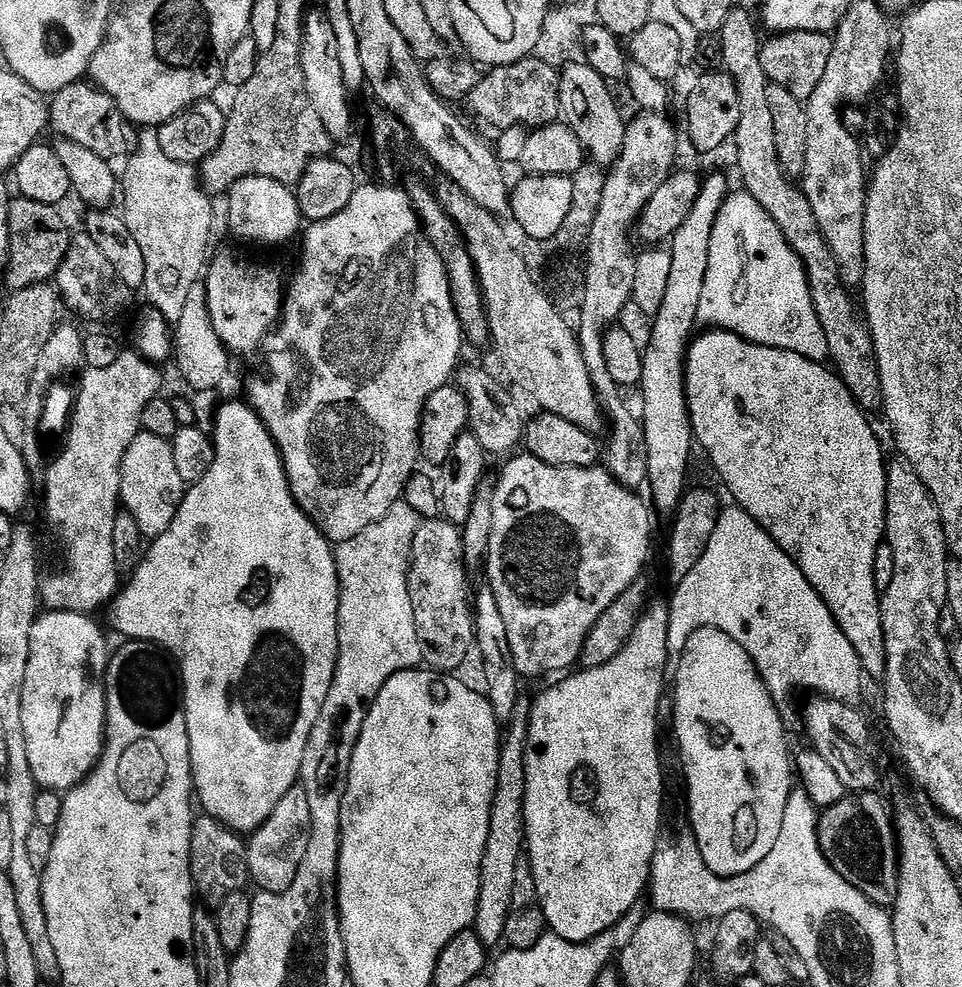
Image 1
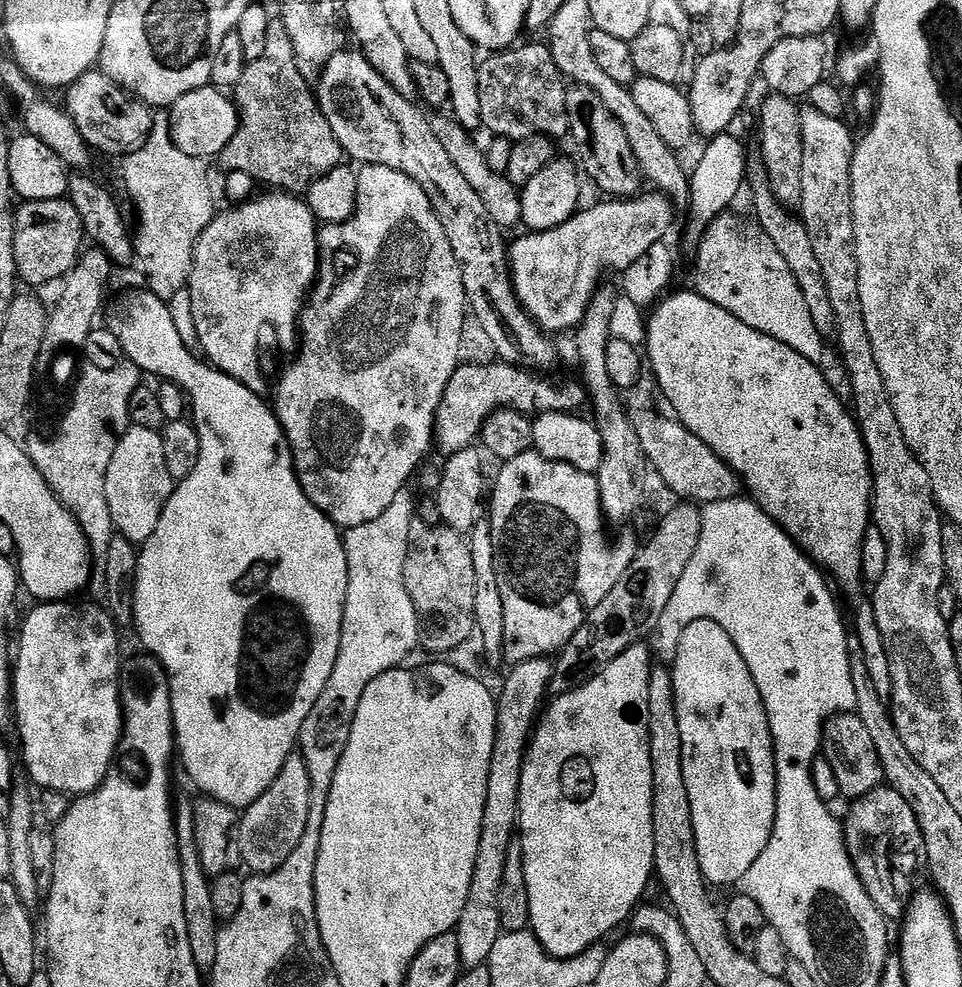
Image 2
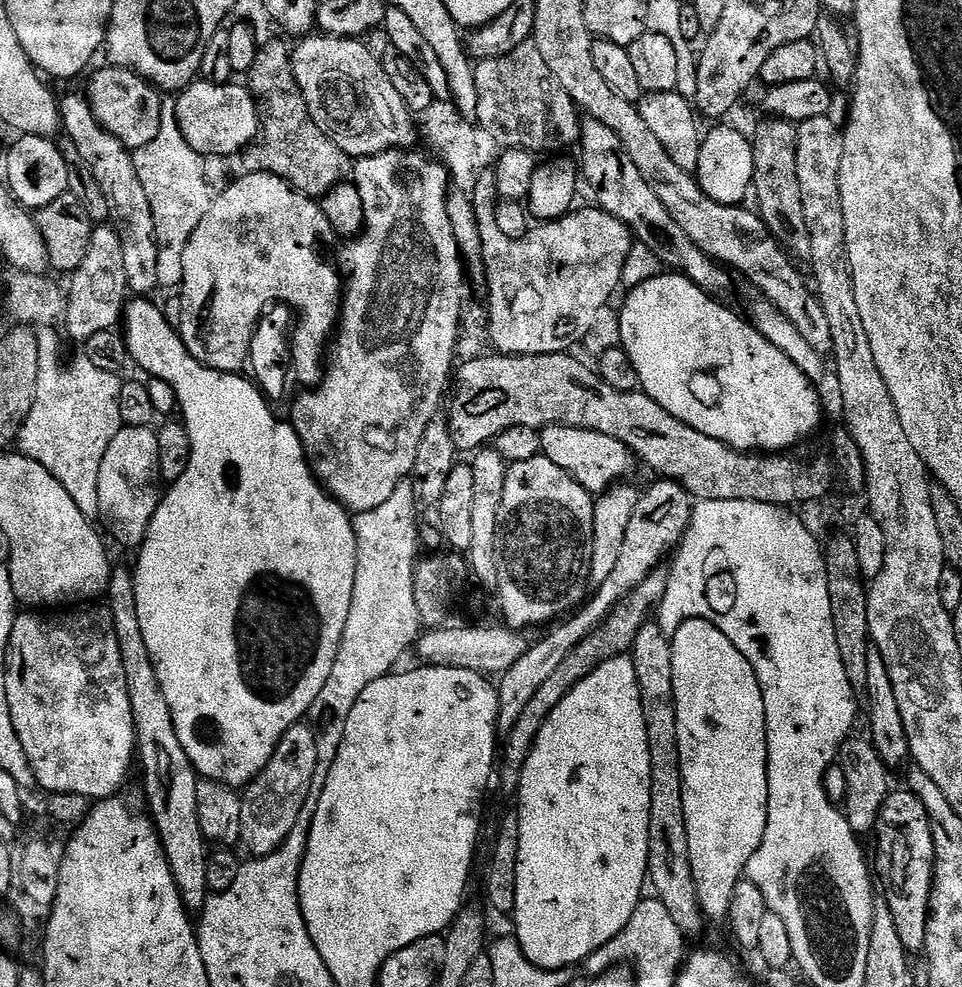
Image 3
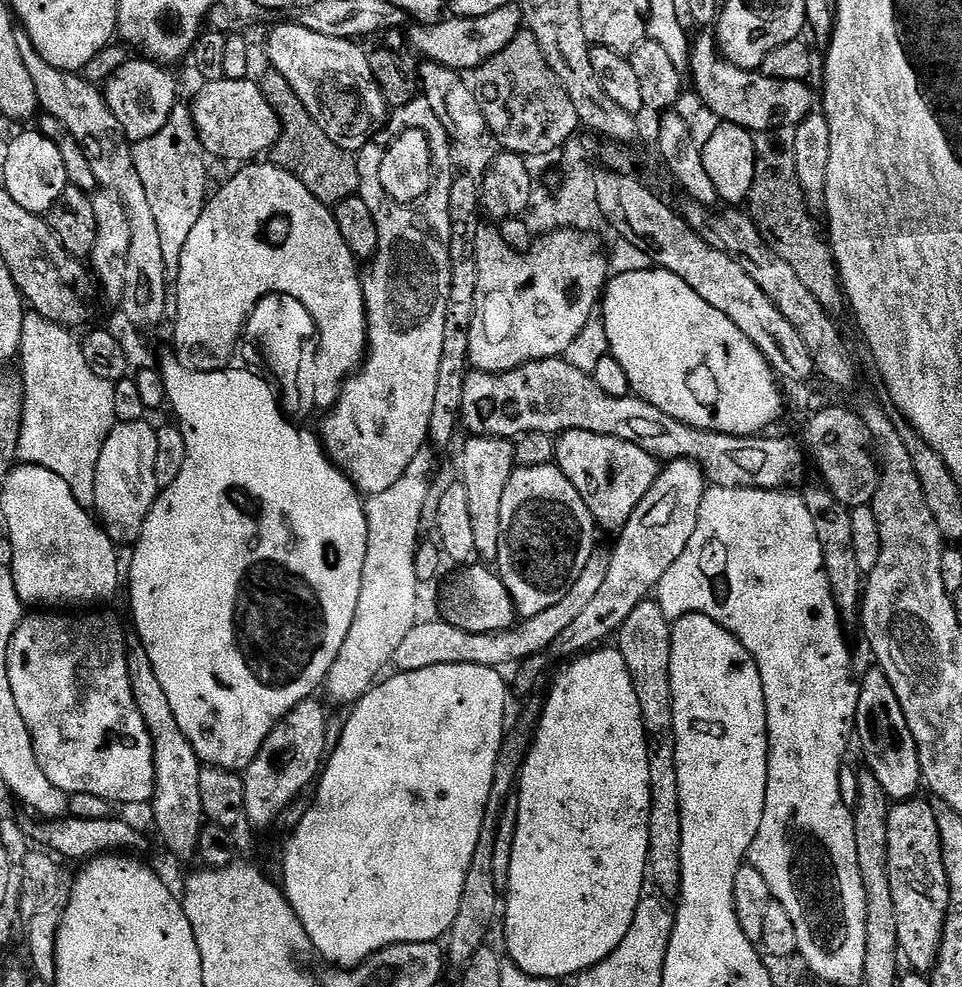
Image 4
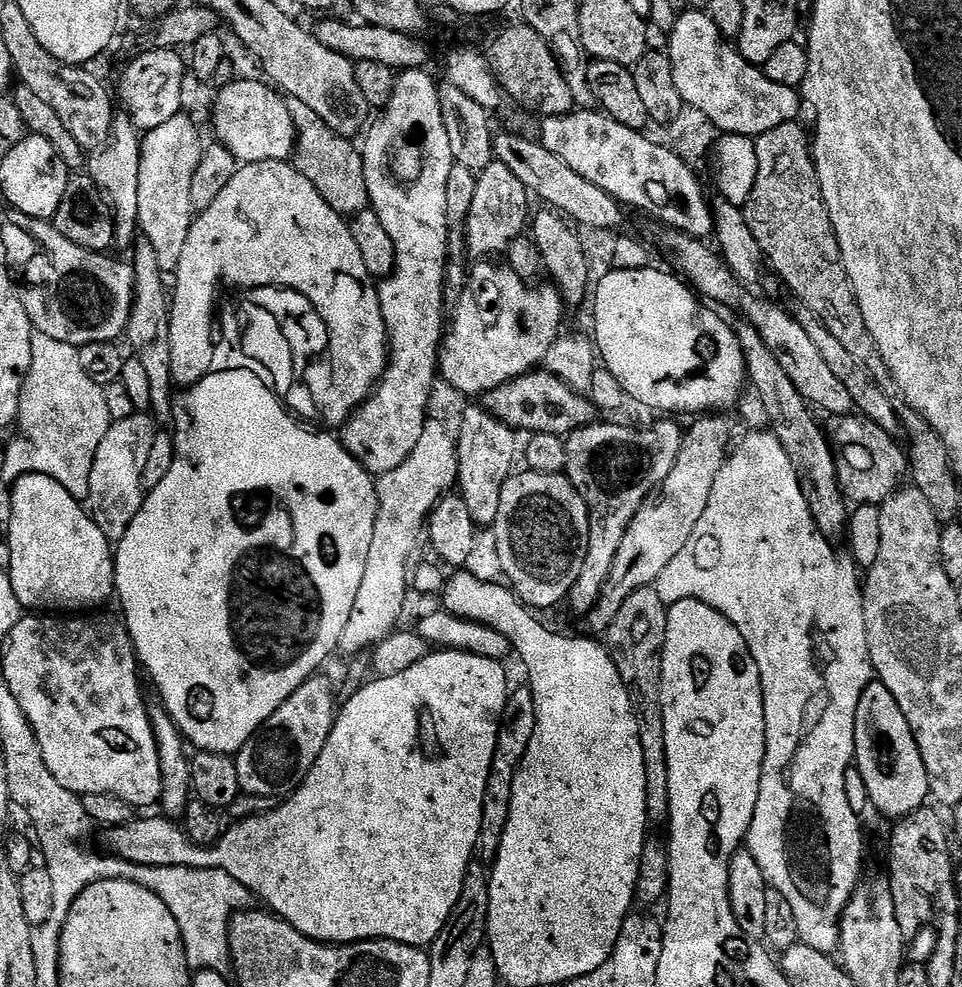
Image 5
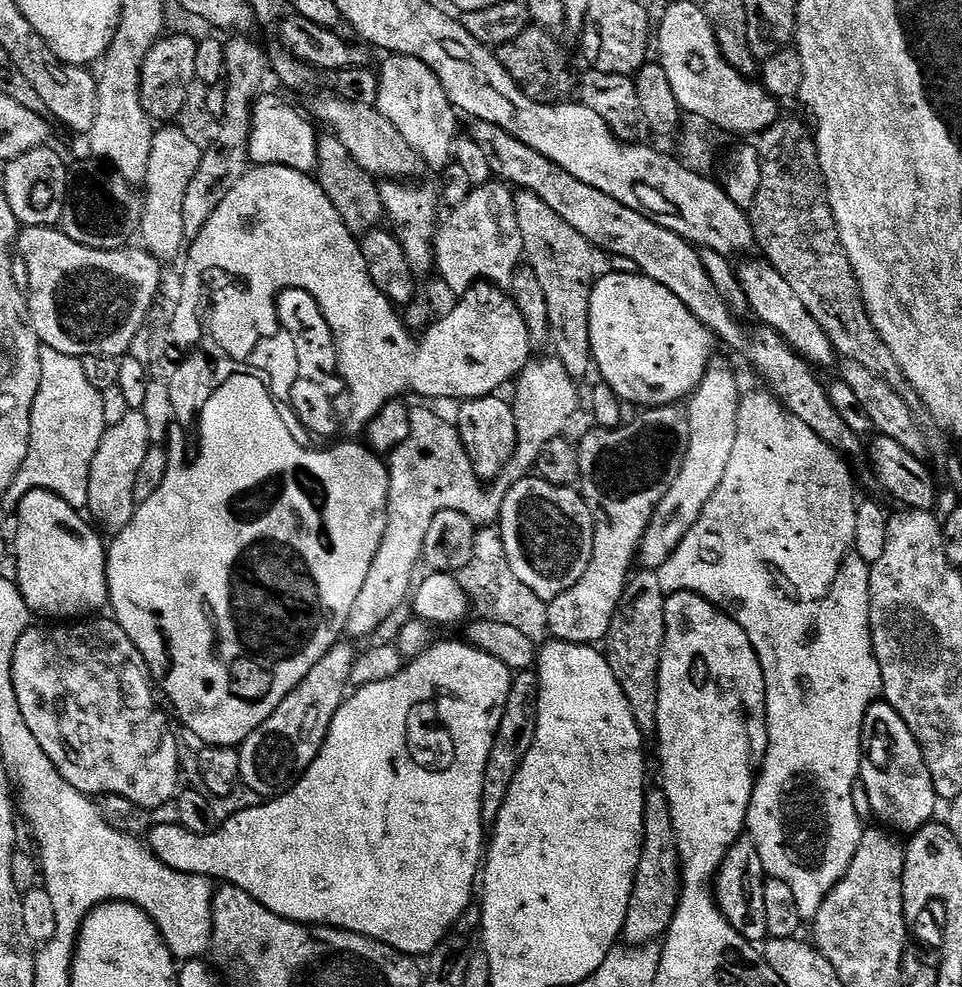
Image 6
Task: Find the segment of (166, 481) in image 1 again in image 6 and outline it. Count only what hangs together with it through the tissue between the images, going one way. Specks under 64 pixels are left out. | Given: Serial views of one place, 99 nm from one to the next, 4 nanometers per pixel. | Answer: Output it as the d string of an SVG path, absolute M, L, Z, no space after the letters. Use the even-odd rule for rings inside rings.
M129 410L122 422L105 427L98 454L94 454L94 462L90 466L87 507L87 511L92 512L91 519L101 529L109 528L109 533L115 534L121 532L134 518L138 507L134 498L134 482L137 481L138 470L153 444L150 426L146 424L143 411Z

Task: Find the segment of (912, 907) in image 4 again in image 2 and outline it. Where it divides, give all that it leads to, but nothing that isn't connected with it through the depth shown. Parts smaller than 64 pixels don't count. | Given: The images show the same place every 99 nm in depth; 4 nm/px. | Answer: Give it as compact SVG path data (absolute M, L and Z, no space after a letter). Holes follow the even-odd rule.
M891 786L870 790L862 799L851 801L849 808L852 809L848 817L843 817L842 827L858 878L885 918L892 922L903 921L918 891L916 879L920 876L920 868L922 872L926 864L918 818L910 802Z

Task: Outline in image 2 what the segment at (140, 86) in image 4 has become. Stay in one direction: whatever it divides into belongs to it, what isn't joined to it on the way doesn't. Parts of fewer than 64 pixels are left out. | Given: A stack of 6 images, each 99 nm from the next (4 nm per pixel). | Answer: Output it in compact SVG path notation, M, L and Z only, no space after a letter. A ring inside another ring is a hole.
M93 70L82 74L82 78L68 85L66 95L68 97L62 100L63 107L93 153L105 152L108 156L123 158L148 144L152 133L153 109L126 89L119 88L105 72Z

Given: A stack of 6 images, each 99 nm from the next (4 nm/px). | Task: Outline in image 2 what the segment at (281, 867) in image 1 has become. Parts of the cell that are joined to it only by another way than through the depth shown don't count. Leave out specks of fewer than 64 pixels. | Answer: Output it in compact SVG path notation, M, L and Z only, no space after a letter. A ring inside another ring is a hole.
M293 754L286 758L282 770L278 770L278 778L274 778L274 782L270 782L270 790L266 790L266 794L262 794L262 798L255 800L249 808L243 809L238 834L243 867L245 869L248 867L247 871L252 874L277 872L282 866L282 862L286 862L286 858L290 858L290 854L294 854L298 842L302 842L302 834L306 834L306 826L309 822L310 770L306 770L303 756Z

